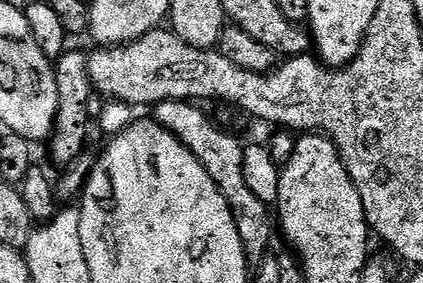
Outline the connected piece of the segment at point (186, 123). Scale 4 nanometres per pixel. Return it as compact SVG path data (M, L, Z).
M163 101L160 105L154 106L153 117L175 134L177 139L181 139L181 143L185 143L185 147L189 147L189 151L197 155L205 171L209 171L209 179L217 183L221 195L225 195L233 211L233 219L237 223L237 235L241 235L248 266L257 267L263 262L264 257L268 256L270 249L267 248L271 245L271 236L277 233L272 210L265 203L261 203L261 199L257 199L257 195L253 195L253 191L249 191L248 185L245 184L244 142L241 143L233 134L226 133L203 109L206 108L186 101Z

